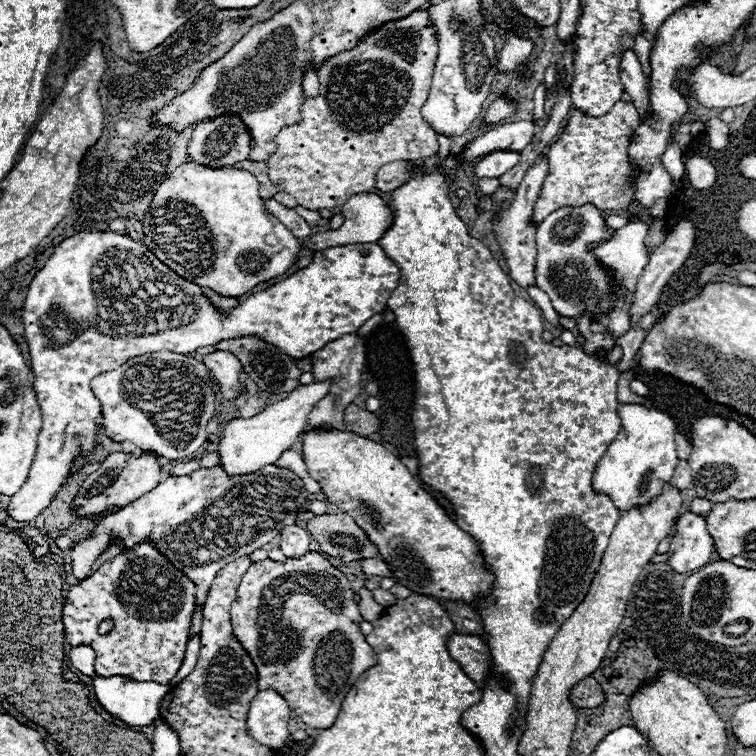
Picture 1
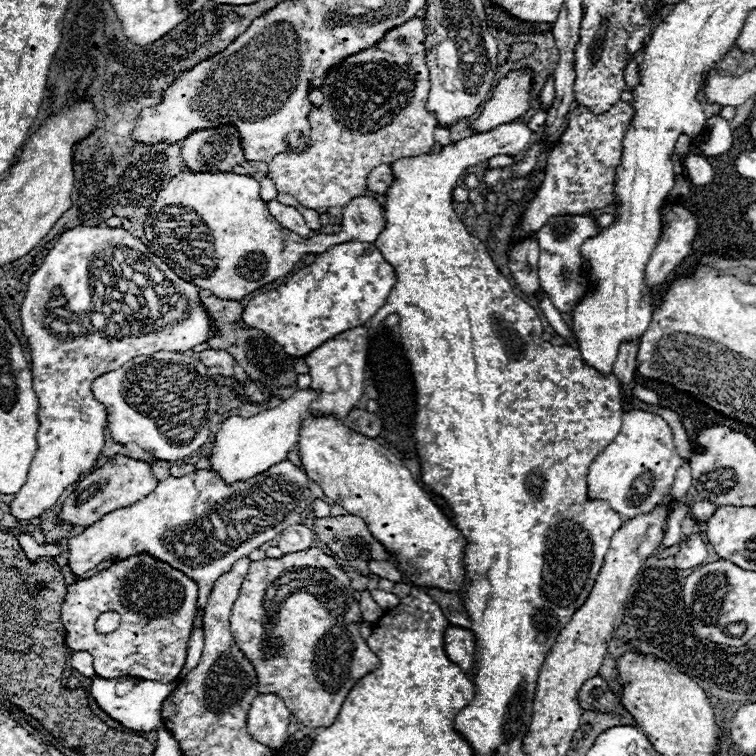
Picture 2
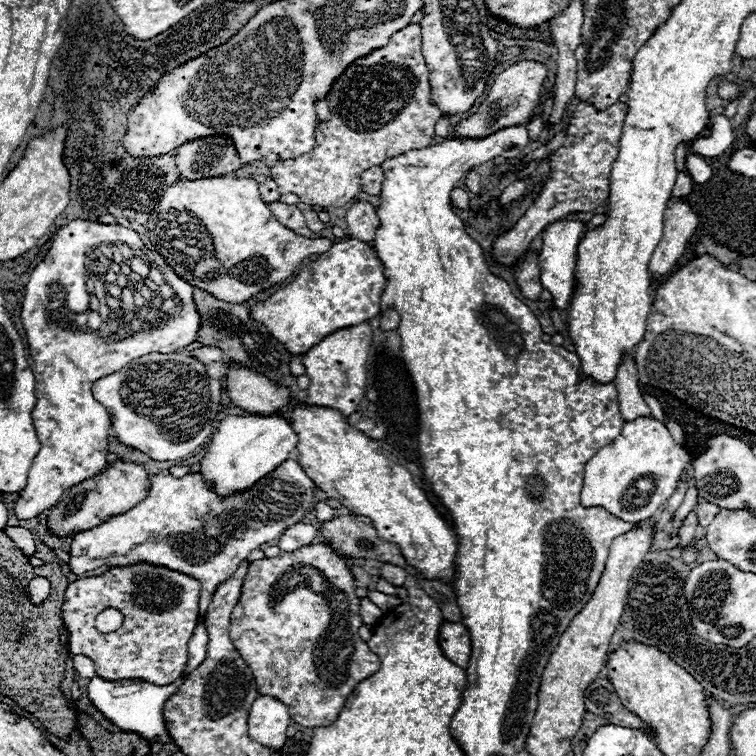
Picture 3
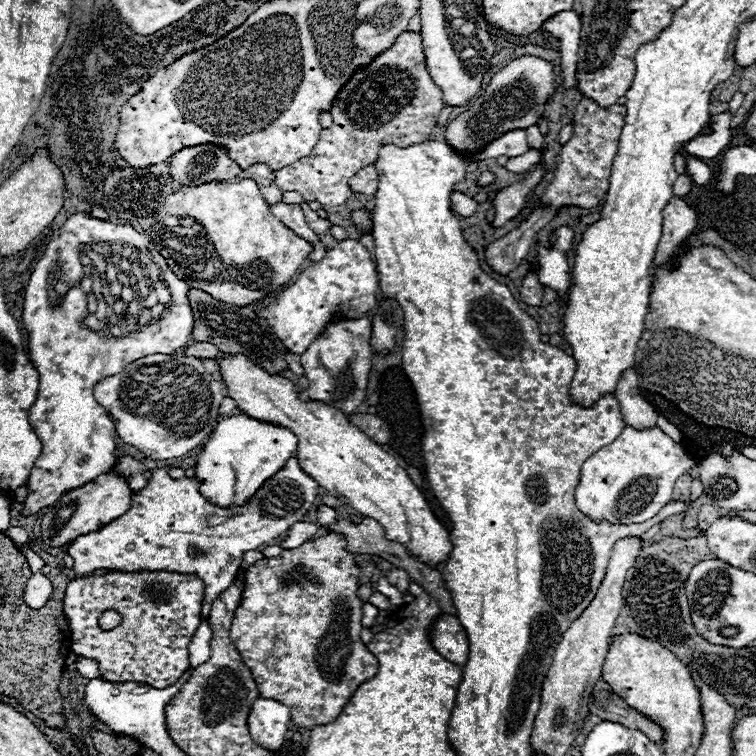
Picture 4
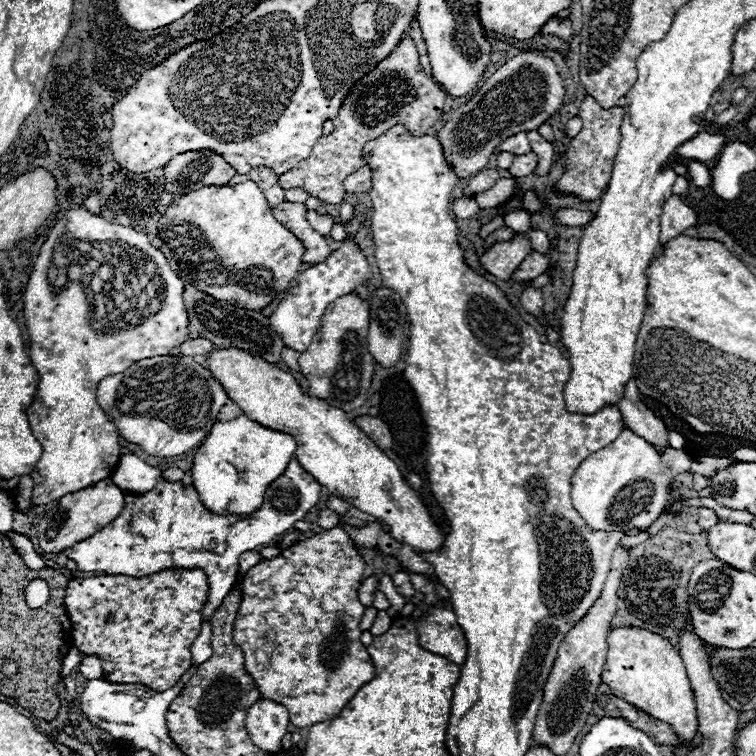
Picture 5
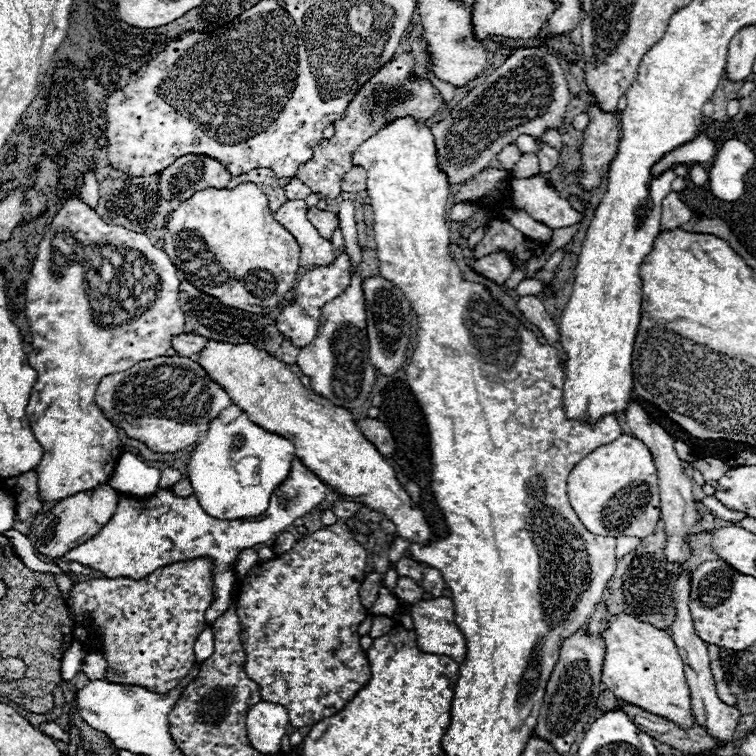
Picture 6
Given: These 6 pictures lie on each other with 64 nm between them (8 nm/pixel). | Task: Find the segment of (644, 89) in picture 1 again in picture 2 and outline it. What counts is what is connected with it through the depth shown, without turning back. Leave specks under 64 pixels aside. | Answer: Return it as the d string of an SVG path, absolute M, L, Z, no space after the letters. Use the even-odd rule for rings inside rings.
M630 58L628 60L628 66L624 70L624 80L626 80L626 88L630 92L634 92L634 88L640 84L640 70L638 70L638 62L636 58ZM638 78L638 80L636 80Z

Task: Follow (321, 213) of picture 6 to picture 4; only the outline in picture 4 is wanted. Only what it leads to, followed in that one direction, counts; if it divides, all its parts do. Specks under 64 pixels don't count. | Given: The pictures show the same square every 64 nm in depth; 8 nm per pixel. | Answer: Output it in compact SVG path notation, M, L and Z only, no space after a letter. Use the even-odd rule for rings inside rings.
M306 202L302 204L302 210L304 210L304 216L308 218L308 226L310 226L312 230L316 230L316 234L322 234L322 232L326 232L326 230L332 226L328 220L318 218L318 214L316 214L314 210L310 210L310 206L308 206Z

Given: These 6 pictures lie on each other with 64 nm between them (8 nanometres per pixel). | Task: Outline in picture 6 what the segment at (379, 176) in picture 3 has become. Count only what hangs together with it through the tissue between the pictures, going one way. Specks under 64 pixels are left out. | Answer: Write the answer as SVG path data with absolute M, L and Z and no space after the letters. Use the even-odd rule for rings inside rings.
M356 166L348 174L344 174L344 178L342 178L342 190L344 192L360 192L360 190L366 190L366 180L368 180L366 170L360 168L360 166Z

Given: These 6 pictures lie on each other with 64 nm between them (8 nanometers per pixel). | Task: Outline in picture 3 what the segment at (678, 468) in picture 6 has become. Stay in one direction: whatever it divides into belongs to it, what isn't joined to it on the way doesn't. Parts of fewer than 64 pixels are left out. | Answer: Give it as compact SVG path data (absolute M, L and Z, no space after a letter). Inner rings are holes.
M626 354L622 358L622 364L618 366L614 382L616 382L616 390L618 390L618 398L620 398L620 412L622 412L624 420L632 420L638 416L650 416L650 408L646 406L646 402L640 396L634 354Z

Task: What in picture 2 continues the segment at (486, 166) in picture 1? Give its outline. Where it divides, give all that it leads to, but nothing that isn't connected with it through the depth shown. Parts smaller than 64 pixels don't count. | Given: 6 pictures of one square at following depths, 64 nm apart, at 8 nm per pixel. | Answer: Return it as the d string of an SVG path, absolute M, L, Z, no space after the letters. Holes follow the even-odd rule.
M500 154L500 156L494 156L488 160L488 170L494 170L494 168L508 168L514 164L514 156L506 156L506 154Z

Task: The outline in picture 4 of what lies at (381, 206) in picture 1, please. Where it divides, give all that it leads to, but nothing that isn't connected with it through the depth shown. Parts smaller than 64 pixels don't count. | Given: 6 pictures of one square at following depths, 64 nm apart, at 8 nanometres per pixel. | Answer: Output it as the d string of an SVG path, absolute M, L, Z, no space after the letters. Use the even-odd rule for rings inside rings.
M246 178L240 182L206 182L200 186L182 186L172 192L158 212L158 222L150 232L150 240L156 250L166 258L172 272L178 274L192 288L212 294L222 302L236 302L236 306L248 306L262 300L268 292L278 290L286 284L312 252L312 244L286 228L280 220L270 214L270 206L264 202L254 180ZM354 210L354 212L352 212L352 224L354 224L362 234L368 234L368 232L372 230L370 212L368 212L368 210Z

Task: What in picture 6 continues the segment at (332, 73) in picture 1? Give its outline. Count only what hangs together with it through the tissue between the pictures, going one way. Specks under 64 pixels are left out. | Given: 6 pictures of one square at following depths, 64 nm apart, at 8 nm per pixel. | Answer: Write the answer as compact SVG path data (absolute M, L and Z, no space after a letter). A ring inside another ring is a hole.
M410 50L394 56L388 64L384 64L356 92L356 96L352 98L352 102L348 104L348 108L344 112L344 118L334 122L336 134L330 140L322 140L314 148L314 156L298 168L298 174L294 178L304 182L314 194L322 194L324 198L334 200L342 194L342 188L340 188L342 176L354 168L352 154L364 140L372 138L378 130L382 130L396 118L412 116L418 122L428 122L440 110L442 94L428 80L424 80L416 74L414 74L414 78L410 78L412 74L414 74L414 54Z

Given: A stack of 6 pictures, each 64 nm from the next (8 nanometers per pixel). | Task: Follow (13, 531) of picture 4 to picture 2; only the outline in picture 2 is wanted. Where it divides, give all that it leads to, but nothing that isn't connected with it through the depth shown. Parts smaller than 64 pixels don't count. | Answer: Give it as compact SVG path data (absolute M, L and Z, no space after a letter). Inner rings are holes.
M27 532L15 534L20 546L25 554L32 561L35 561L40 556L59 556L60 549L53 544L38 544L32 536Z

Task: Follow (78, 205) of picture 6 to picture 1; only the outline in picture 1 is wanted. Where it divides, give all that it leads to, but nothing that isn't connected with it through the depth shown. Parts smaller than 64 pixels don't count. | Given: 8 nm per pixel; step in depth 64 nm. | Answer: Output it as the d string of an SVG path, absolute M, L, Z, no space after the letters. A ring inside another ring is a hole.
M80 232L80 234L74 234L66 240L62 240L56 248L54 248L54 254L46 260L44 268L34 276L32 284L30 284L30 290L28 290L28 296L26 296L26 302L24 302L24 308L22 308L22 322L24 322L24 336L26 336L26 342L28 342L28 348L30 348L30 358L32 358L32 374L34 374L34 392L38 396L38 402L40 402L40 410L42 410L42 432L40 432L40 438L38 438L38 452L36 452L36 458L32 462L32 472L28 474L28 480L24 482L24 486L12 496L10 500L10 506L6 508L10 518L16 520L16 522L30 522L34 520L46 506L50 506L50 502L56 498L58 494L58 488L66 482L68 474L70 474L70 466L72 462L78 458L78 456L86 456L92 448L94 448L94 436L96 436L96 428L98 428L98 422L100 422L100 402L96 400L96 396L92 394L92 388L90 388L90 380L104 372L104 370L114 370L118 366L122 366L128 358L134 358L134 356L142 356L142 354L148 354L148 352L160 352L160 350L170 350L170 352L176 352L176 354L194 354L198 348L202 346L216 346L218 342L222 340L230 340L230 338L242 338L242 336L258 336L260 340L276 346L278 350L282 350L284 354L288 354L290 358L306 358L310 354L314 354L316 350L324 348L328 342L336 340L336 338L342 338L344 334L354 334L368 318L372 318L374 314L382 312L386 308L386 302L390 298L390 294L394 292L394 288L398 286L398 280L400 280L400 268L396 266L394 260L390 260L386 256L386 252L378 246L378 244L348 244L348 246L340 246L340 248L326 248L326 250L320 250L320 252L314 252L312 256L312 262L310 266L294 272L292 276L288 276L286 280L280 280L276 284L272 284L268 290L262 290L262 292L256 292L252 296L248 296L244 302L240 302L236 308L232 308L228 314L216 310L216 306L212 302L208 302L208 298L204 298L204 292L198 284L194 282L188 282L184 280L182 276L178 276L176 272L172 272L168 266L164 266L150 250L146 250L142 244L134 242L130 236L124 236L124 234L118 234L118 232ZM96 262L100 262L100 266L110 266L110 268L116 268L118 274L120 274L120 294L128 296L128 300L134 296L138 300L142 300L142 304L136 304L136 308L142 308L142 334L136 332L128 338L114 338L114 336L108 336L104 332L98 330L98 298L96 298L96 292L94 292L94 268L96 268ZM48 310L60 310L60 316L64 316L68 322L48 322Z

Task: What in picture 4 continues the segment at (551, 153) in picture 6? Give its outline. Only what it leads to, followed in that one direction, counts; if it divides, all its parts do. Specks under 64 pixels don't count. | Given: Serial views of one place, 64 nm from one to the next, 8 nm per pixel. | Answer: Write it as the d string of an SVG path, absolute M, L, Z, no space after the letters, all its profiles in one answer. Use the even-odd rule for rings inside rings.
M534 124L534 126L530 126L528 130L528 142L530 142L530 146L532 148L538 148L538 150L546 150L546 144L544 144L544 134L538 130L538 124ZM542 162L526 174L526 178L518 184L510 184L506 188L502 188L494 200L494 208L496 208L496 218L494 218L494 226L500 228L504 226L508 220L512 220L514 216L520 214L522 204L524 204L524 196L528 196L528 192L542 180Z

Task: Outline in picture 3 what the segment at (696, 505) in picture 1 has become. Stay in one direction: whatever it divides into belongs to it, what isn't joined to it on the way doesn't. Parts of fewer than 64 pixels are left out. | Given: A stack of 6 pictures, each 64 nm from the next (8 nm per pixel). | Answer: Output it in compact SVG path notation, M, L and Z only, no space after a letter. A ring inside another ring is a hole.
M702 502L702 504L698 504L698 506L696 506L698 524L700 524L700 526L708 526L710 520L712 520L718 512L720 512L720 508L714 506L714 504L710 504L710 502Z

